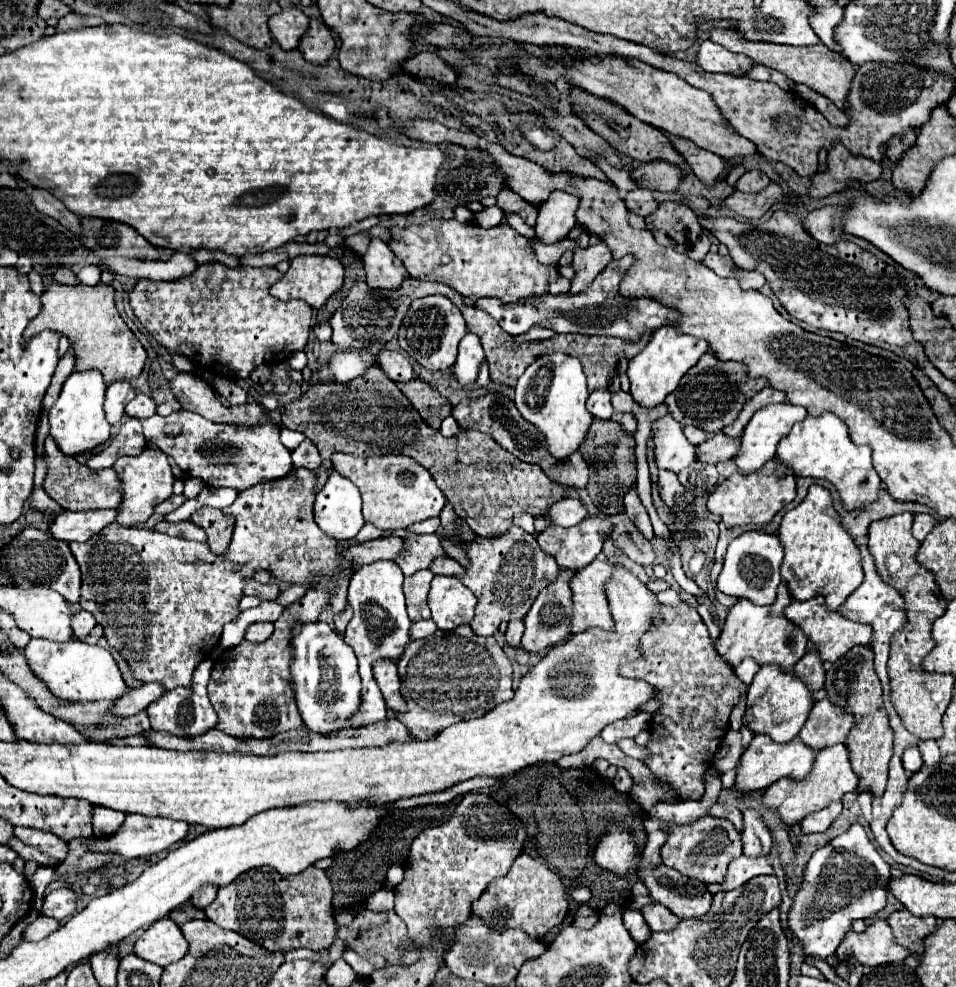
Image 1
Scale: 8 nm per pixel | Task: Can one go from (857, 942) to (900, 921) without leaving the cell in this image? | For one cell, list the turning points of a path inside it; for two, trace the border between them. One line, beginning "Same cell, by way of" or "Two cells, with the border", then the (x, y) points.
Two cells, with the border (886, 919), (888, 925), (891, 927), (894, 941), (898, 945), (904, 946), (910, 952), (910, 956)

